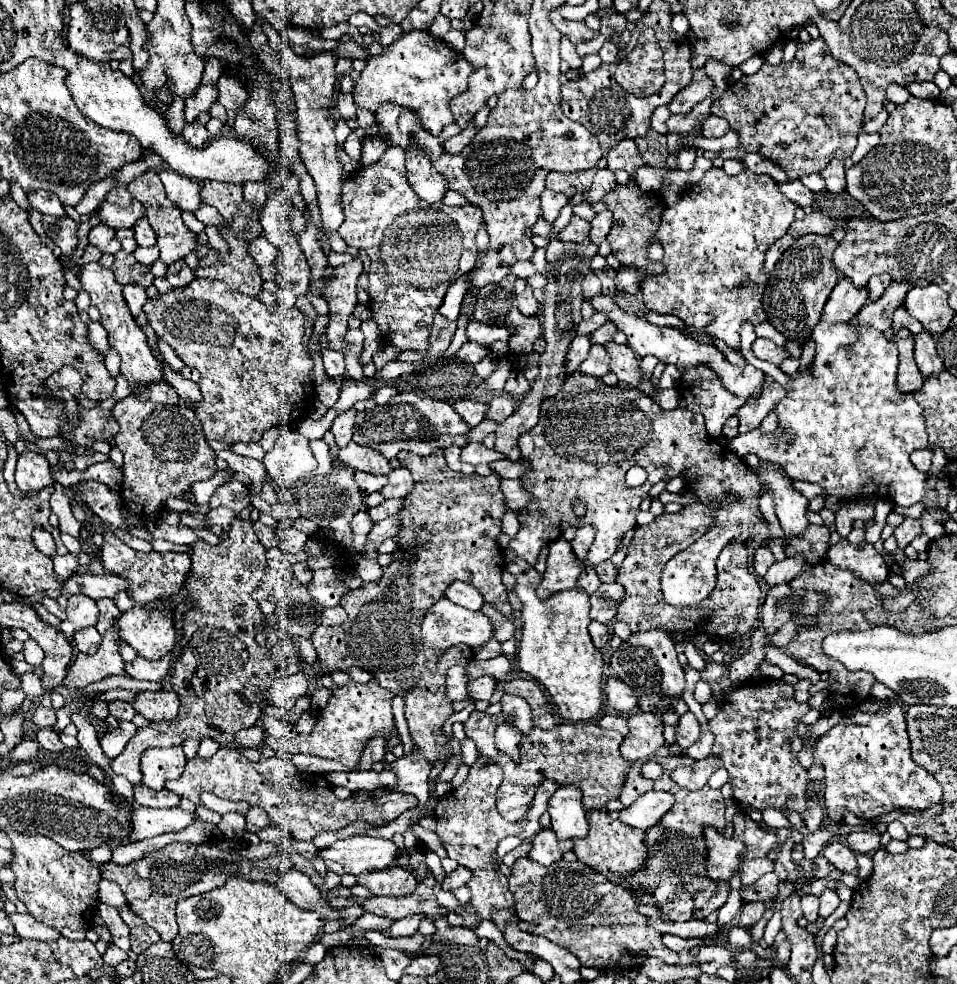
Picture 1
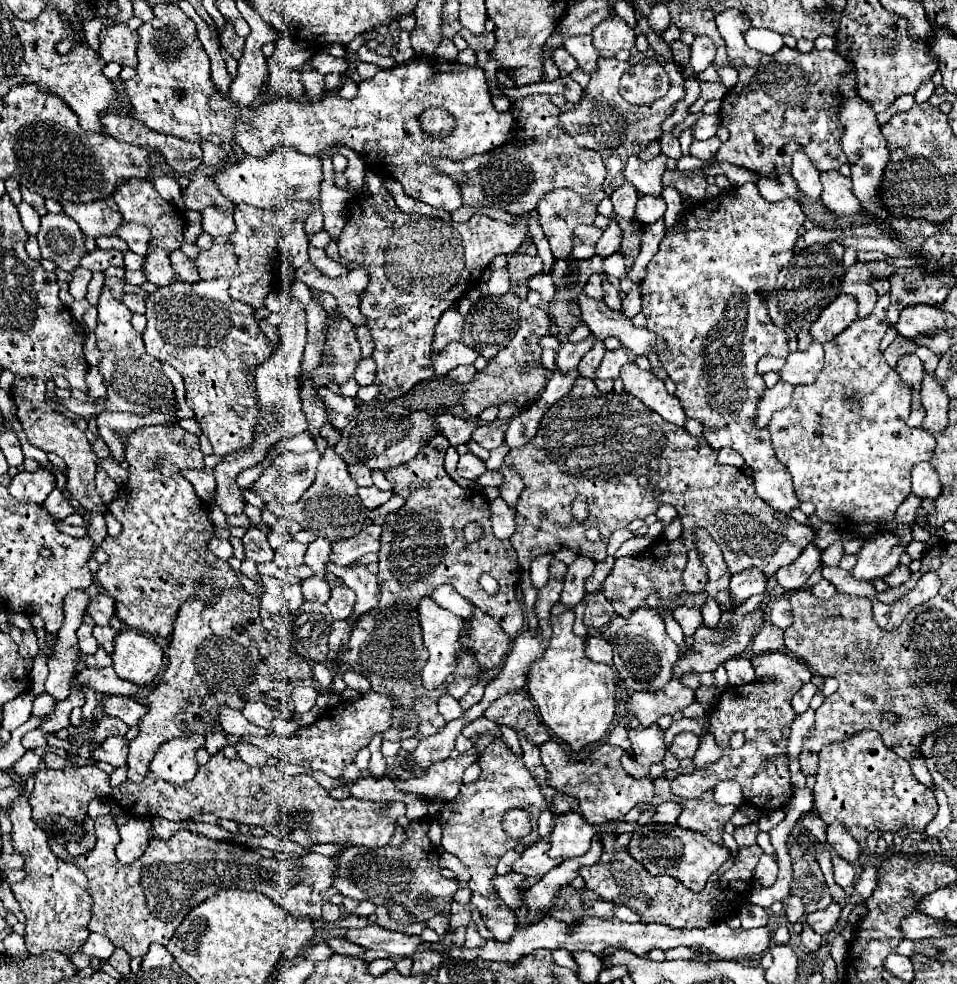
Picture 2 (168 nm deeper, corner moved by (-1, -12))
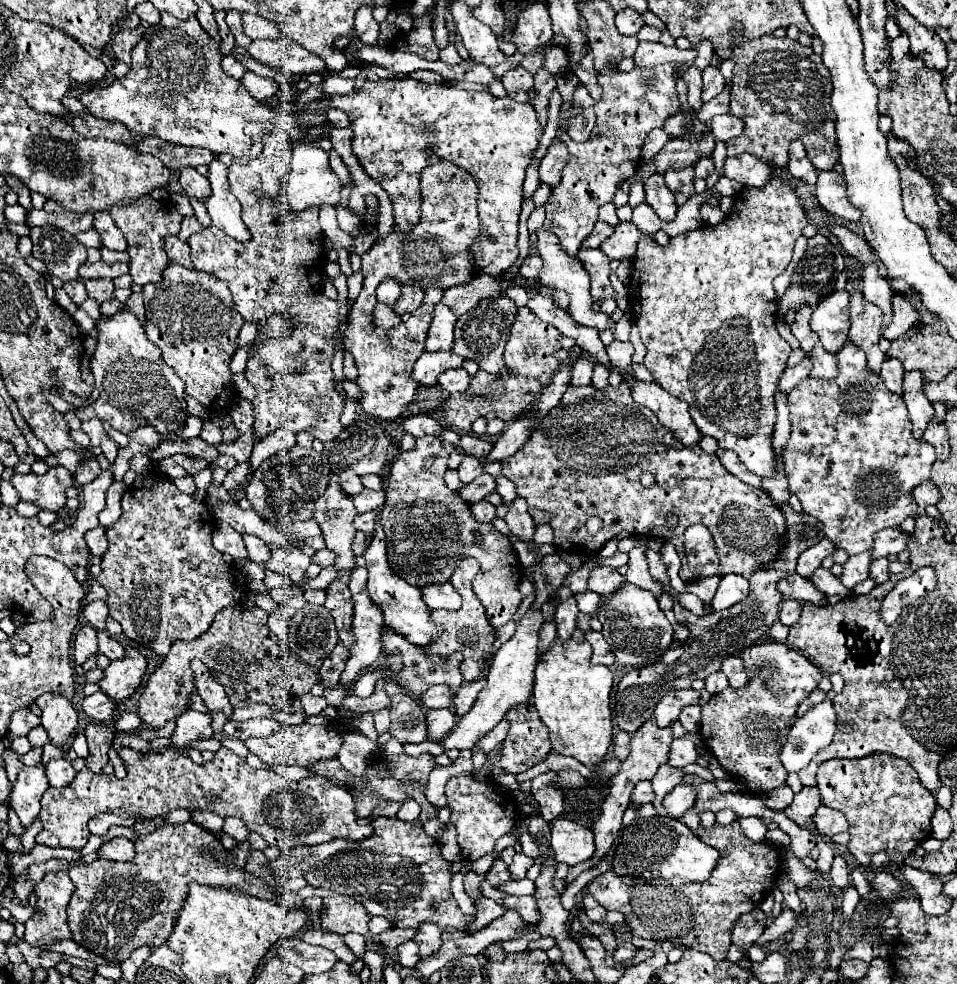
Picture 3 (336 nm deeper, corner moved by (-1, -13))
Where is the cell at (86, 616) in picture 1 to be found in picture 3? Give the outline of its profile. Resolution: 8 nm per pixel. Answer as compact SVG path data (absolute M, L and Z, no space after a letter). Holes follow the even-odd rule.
M84 625L74 639L74 661L82 665L88 657L92 657L98 651L98 639L96 639L96 629L92 625Z

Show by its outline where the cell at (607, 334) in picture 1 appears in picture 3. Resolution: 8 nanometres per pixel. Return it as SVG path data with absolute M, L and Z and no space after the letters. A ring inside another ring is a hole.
M580 355L574 363L574 371L572 371L572 379L570 385L580 387L580 385L592 385L592 373L594 373L594 359L588 355Z

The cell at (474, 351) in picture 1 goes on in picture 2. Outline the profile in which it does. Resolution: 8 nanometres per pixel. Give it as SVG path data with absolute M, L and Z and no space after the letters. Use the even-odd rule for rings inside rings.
M458 366L458 368L452 368L448 372L448 378L452 378L458 384L468 384L468 382L472 382L474 374L476 374L474 366Z

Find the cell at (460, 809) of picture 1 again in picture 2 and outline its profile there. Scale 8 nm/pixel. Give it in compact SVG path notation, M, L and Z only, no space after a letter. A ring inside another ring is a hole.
M502 738L490 742L480 752L478 764L482 768L480 778L474 784L462 784L456 800L454 802L450 800L450 802L444 804L444 810L440 812L438 820L440 820L440 826L442 826L442 846L444 846L444 850L458 856L460 862L472 874L472 878L468 882L470 892L472 892L470 902L478 908L486 928L496 936L496 940L504 942L504 940L510 940L510 934L514 934L514 930L516 930L516 916L500 900L500 896L496 896L496 890L492 888L490 878L496 874L496 864L502 858L502 854L506 854L508 850L516 848L516 844L520 844L520 840L508 836L502 830L504 812L508 812L512 808L522 808L530 814L532 832L526 838L522 838L522 840L526 840L526 846L530 846L530 844L538 842L538 838L540 838L538 836L538 816L540 816L542 810L548 808L556 814L578 810L578 800L560 792L560 796L556 796L554 802L546 802L536 780L526 770L522 758L516 758Z

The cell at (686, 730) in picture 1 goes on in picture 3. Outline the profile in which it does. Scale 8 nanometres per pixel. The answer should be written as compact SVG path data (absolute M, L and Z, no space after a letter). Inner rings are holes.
M684 733L682 737L674 739L668 763L672 767L684 767L688 763L694 763L698 757L698 741L700 741L698 733Z

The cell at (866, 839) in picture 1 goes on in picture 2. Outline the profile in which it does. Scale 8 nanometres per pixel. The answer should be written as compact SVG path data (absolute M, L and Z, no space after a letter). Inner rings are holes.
M832 822L826 828L826 840L832 846L832 850L842 856L848 862L856 862L860 856L860 846L856 844L856 840L844 830L842 822Z

